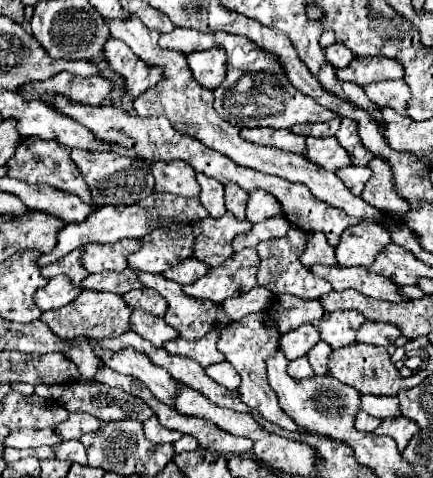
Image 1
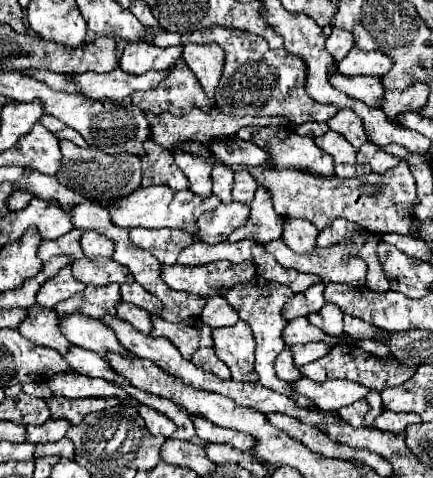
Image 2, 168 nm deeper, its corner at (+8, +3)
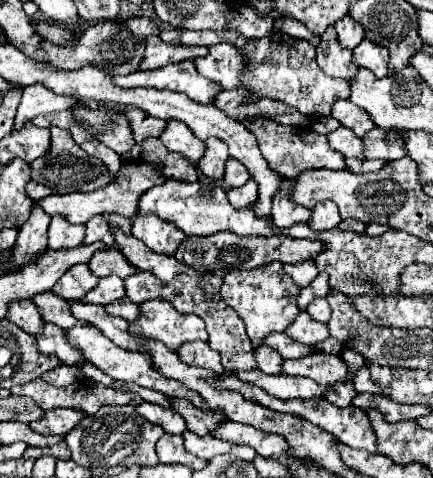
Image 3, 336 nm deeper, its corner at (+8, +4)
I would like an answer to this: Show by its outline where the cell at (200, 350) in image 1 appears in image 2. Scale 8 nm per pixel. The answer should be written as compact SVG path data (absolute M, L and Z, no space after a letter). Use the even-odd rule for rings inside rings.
M152 316L152 336L168 338L180 354L190 360L190 356L202 346L214 346L212 342L212 328L206 326L200 318L188 318L178 324L170 324L160 316Z

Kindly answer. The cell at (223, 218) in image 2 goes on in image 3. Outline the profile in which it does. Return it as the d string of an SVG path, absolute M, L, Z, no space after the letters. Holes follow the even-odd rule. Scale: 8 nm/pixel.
M250 179L242 189L228 189L226 195L228 195L228 201L234 209L246 209L248 205L252 205L256 201L256 183Z

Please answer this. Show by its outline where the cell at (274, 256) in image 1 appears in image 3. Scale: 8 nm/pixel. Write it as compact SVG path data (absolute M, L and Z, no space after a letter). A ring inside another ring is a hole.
M302 261L302 263L294 263L294 265L284 265L282 267L294 281L296 281L296 285L300 285L300 287L306 287L306 285L310 285L314 279L316 279L316 275L318 275L318 269L316 269L316 265L314 265L314 261Z

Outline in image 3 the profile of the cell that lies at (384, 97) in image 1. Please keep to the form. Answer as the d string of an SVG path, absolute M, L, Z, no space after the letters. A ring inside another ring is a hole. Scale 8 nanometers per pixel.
M328 27L320 39L322 41L316 47L316 59L318 59L320 69L328 77L340 77L340 79L352 83L352 77L356 77L356 69L360 69L360 67L352 63L352 57L350 57L352 53L348 49L340 47L334 27Z

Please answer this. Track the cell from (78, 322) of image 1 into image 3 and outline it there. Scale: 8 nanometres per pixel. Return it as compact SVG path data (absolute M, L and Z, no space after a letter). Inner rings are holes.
M110 275L110 277L100 279L98 285L96 285L90 293L86 293L86 297L80 299L80 301L98 303L98 305L108 305L108 303L112 303L112 301L124 297L124 295L126 295L126 291L124 291L124 281L122 281L120 277Z

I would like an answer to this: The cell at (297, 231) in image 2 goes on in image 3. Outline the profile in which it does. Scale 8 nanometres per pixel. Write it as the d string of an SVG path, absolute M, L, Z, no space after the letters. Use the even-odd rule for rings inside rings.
M282 179L282 185L280 185L280 191L276 193L274 197L274 203L272 203L272 221L278 229L288 229L290 225L294 223L308 223L308 217L312 211L308 211L306 207L300 207L300 205L294 205L290 199L288 199L288 193L292 189L292 181L290 179Z

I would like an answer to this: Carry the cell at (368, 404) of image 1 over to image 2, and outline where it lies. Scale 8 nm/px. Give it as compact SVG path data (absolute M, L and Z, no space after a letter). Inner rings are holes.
M300 378L292 384L292 390L300 396L306 396L320 410L338 410L340 406L348 406L360 398L366 398L368 388L356 386L348 380L328 380L328 382L310 382L308 378Z

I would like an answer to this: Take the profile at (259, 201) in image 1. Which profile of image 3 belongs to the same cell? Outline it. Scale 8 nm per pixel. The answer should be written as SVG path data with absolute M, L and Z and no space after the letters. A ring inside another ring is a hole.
M228 159L226 163L226 175L224 175L224 183L228 187L242 187L248 181L248 171L244 169L244 165L236 159Z

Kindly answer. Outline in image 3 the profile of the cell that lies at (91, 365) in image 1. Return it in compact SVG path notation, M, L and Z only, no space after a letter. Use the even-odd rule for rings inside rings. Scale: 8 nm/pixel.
M14 301L8 309L6 319L10 319L20 329L24 329L26 333L32 333L32 335L40 335L42 327L44 327L40 309L36 309L36 305L32 305L32 301Z

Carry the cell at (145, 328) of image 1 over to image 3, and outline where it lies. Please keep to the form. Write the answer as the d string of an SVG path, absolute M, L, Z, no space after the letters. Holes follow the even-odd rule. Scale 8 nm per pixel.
M122 297L120 301L112 301L110 305L106 305L106 311L110 315L118 315L128 321L136 321L136 317L140 317L140 307L132 303L128 297Z

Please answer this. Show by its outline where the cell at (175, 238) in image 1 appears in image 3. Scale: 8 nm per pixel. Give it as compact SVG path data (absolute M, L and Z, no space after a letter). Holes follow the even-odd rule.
M136 215L132 235L160 255L174 255L180 243L186 239L186 235L178 231L172 223L160 221L154 215Z

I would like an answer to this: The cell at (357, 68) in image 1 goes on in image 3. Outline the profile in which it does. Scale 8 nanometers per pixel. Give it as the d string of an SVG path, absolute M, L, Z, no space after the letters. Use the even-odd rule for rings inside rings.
M362 39L362 43L354 49L352 61L358 67L370 69L376 77L386 77L388 75L388 49L376 45L368 39Z

